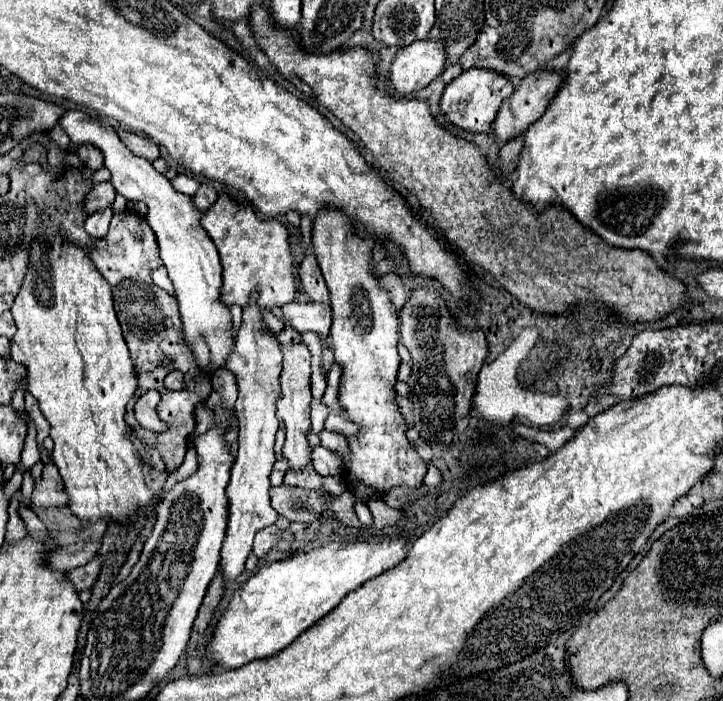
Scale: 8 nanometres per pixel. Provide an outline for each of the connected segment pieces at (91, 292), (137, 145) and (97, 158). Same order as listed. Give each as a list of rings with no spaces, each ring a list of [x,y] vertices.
[[[40,220],[30,242],[28,272],[24,274],[22,288],[12,306],[18,332],[12,338],[10,356],[26,364],[28,392],[38,400],[44,418],[52,426],[52,462],[64,478],[70,510],[80,520],[98,520],[104,516],[120,522],[136,520],[138,510],[146,512],[150,500],[162,492],[168,472],[160,452],[154,446],[146,446],[124,422],[126,404],[134,396],[138,382],[112,306],[110,284],[100,276],[84,248],[72,244],[58,232],[48,240],[48,228],[50,226]]]
[[[116,130],[116,134],[118,134],[118,138],[126,144],[126,148],[130,150],[130,152],[134,152],[136,156],[142,156],[142,158],[146,158],[146,160],[156,160],[158,156],[160,156],[160,148],[150,140],[150,138],[144,138],[144,136],[138,136],[138,134],[134,134],[134,132],[128,132],[128,130]]]
[[[82,144],[82,146],[78,148],[78,158],[80,158],[90,170],[98,170],[98,168],[104,166],[104,156],[102,156],[102,152],[100,152],[96,146],[92,146],[92,144]]]

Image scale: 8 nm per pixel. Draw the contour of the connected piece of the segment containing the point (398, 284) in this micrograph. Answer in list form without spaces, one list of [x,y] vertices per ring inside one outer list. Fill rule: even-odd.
[[[390,272],[390,274],[382,274],[380,282],[382,282],[382,286],[390,292],[390,298],[392,298],[392,304],[396,306],[396,310],[400,310],[402,304],[404,304],[404,300],[408,298],[408,292],[404,290],[404,284],[402,284],[400,276],[394,274],[394,272]]]

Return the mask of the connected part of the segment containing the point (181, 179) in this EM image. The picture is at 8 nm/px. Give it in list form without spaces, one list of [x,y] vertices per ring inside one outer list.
[[[178,174],[174,180],[172,180],[172,186],[182,192],[182,194],[188,194],[188,196],[194,196],[194,192],[200,188],[200,182],[188,174]]]

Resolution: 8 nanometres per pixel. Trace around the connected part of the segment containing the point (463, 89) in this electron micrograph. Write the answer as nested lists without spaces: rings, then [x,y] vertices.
[[[468,68],[446,86],[440,108],[452,124],[464,130],[490,132],[502,100],[508,98],[512,92],[514,92],[514,82],[508,80],[508,76],[500,76],[500,72],[488,72],[488,68]]]

